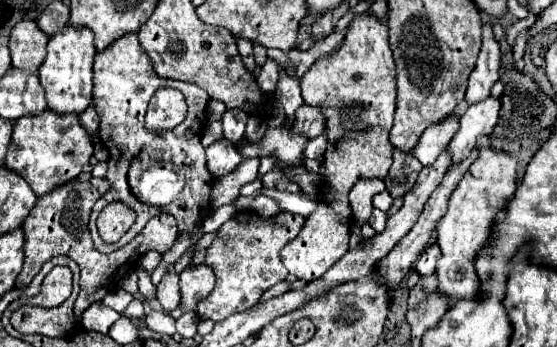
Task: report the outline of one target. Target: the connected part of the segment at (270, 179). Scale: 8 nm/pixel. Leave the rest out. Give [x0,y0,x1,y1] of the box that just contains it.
[263,164,301,192]

